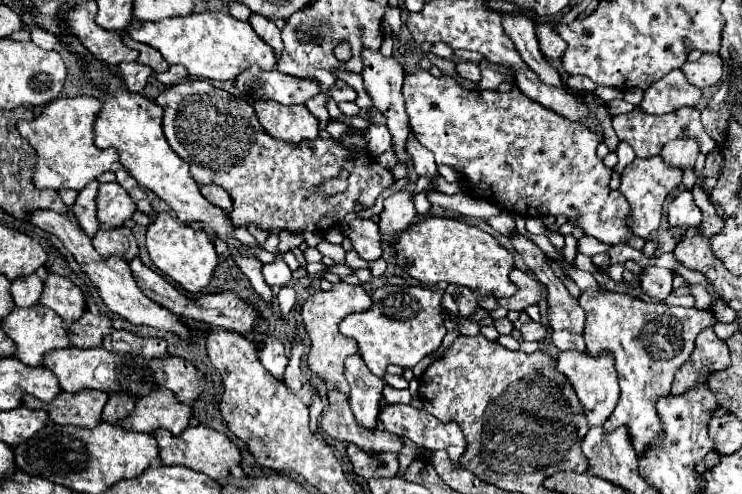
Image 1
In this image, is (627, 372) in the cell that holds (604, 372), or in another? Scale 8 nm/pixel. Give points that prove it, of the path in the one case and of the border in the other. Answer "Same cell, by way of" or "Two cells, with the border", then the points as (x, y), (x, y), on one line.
Two cells, with the border (587, 352), (594, 357), (610, 354), (614, 358), (616, 373), (618, 374), (620, 398), (611, 418), (602, 426)

